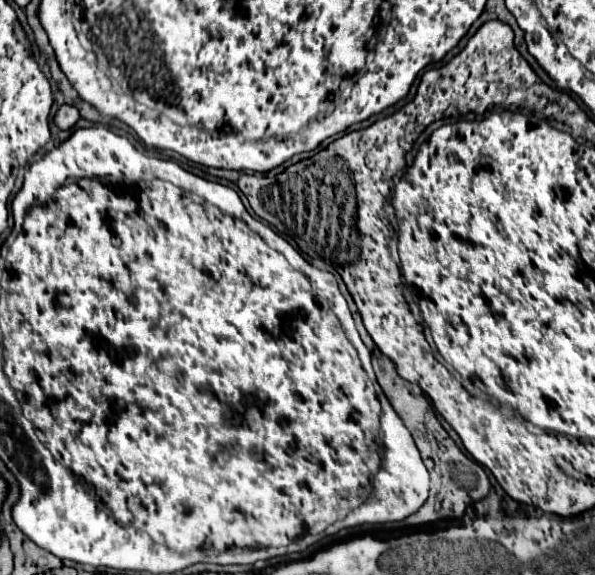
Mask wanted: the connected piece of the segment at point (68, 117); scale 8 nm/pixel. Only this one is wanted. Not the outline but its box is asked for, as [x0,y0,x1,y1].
[54,104,80,130]

